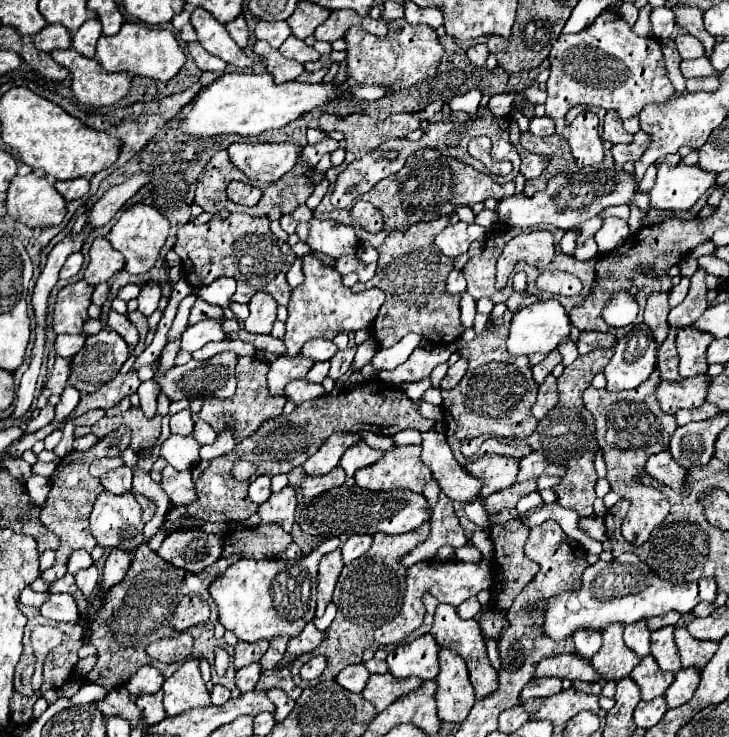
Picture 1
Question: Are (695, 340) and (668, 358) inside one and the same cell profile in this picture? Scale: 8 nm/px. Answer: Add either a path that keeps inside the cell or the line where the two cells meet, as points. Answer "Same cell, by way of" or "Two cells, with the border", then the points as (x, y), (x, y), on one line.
Two cells, with the border (678, 328), (675, 345), (680, 359), (678, 364), (679, 375), (682, 378)

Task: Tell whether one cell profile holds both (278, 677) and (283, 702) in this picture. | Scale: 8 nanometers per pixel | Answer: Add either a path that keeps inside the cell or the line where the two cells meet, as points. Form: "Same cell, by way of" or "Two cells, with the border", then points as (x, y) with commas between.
Two cells, with the border (266, 692), (273, 687), (278, 687), (283, 689), (291, 699), (296, 700)

